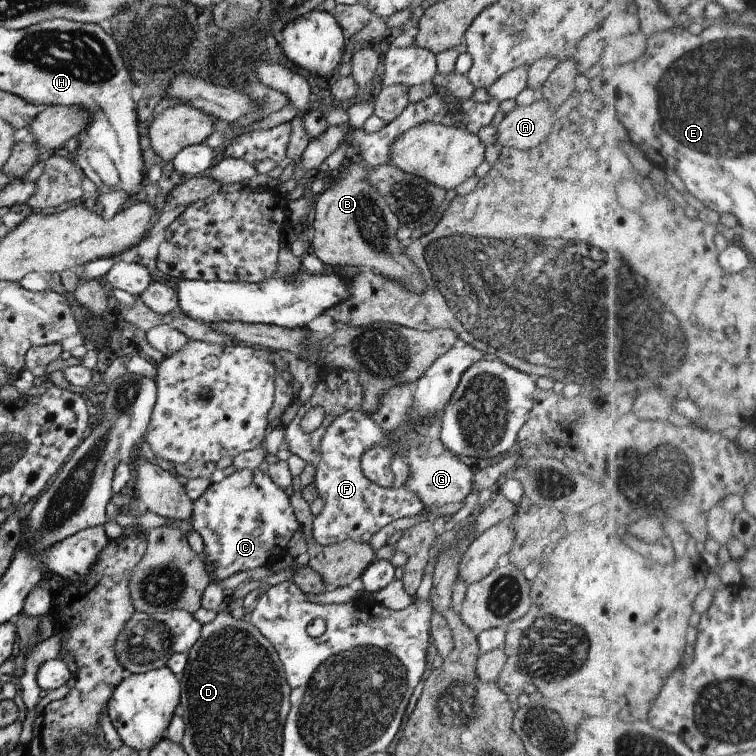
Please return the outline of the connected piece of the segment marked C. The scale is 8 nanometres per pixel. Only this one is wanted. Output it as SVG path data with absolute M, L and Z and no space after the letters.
M242 469L225 476L220 482L212 483L208 490L193 502L190 522L193 530L203 538L204 560L206 560L206 564L213 564L215 578L212 579L212 582L218 584L220 581L242 571L252 572L261 566L273 568L288 554L288 543L294 533L300 530L300 524L290 503L290 497L286 495L281 486L278 486L266 473L262 473L259 469Z

